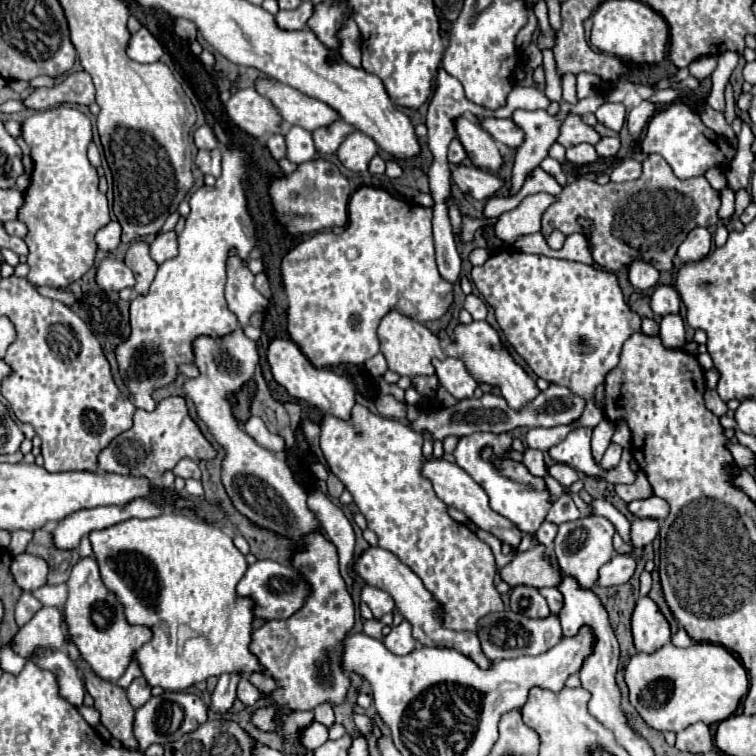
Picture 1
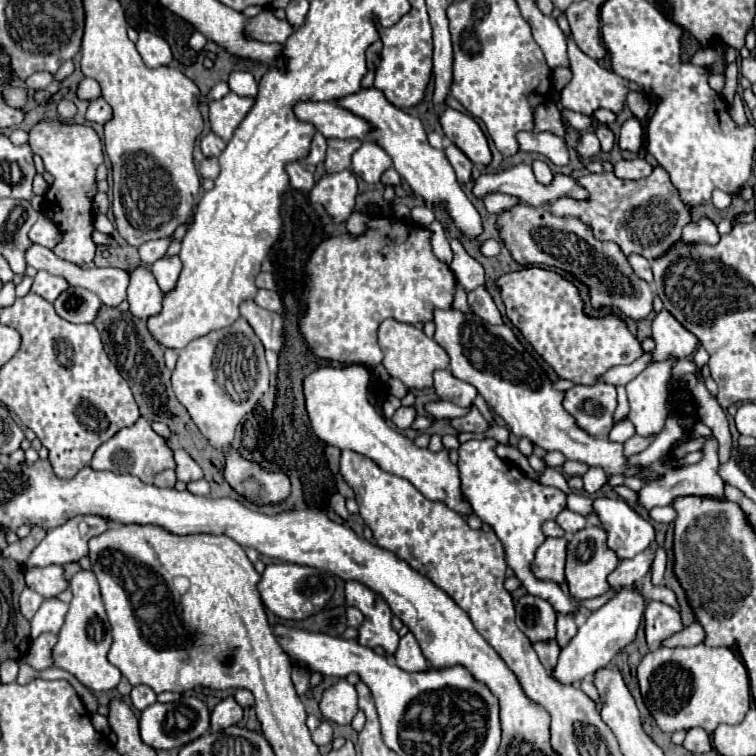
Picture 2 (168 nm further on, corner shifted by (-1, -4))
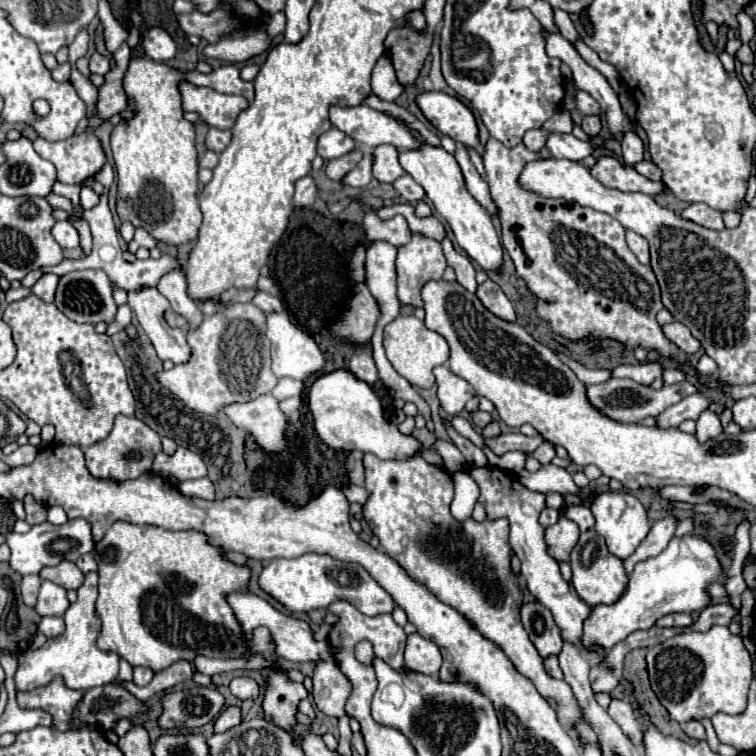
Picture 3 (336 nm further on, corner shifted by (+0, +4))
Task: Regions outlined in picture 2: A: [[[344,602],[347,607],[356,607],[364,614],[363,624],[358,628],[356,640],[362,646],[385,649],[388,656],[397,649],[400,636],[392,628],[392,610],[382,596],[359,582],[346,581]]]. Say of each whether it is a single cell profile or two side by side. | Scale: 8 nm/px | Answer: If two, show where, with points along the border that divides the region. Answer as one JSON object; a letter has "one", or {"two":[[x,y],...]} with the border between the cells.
{"A":"one"}

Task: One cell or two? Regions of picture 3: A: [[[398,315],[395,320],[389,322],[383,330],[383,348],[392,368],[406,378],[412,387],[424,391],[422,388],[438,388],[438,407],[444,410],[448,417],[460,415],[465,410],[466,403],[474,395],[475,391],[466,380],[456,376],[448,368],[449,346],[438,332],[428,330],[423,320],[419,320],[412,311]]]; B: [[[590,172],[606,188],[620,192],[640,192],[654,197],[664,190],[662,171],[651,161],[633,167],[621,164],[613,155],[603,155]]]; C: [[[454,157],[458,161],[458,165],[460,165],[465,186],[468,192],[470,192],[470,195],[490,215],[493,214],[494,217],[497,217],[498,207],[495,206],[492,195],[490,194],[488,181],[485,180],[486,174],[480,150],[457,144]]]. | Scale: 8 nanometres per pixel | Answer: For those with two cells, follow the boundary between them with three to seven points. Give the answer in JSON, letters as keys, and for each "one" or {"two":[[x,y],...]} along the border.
{"A":{"two":[[446,365],[438,364],[432,369],[435,385]]},"B":{"two":[[633,169],[649,179],[662,183]]},"C":{"two":[[466,147],[469,160],[484,179]]}}

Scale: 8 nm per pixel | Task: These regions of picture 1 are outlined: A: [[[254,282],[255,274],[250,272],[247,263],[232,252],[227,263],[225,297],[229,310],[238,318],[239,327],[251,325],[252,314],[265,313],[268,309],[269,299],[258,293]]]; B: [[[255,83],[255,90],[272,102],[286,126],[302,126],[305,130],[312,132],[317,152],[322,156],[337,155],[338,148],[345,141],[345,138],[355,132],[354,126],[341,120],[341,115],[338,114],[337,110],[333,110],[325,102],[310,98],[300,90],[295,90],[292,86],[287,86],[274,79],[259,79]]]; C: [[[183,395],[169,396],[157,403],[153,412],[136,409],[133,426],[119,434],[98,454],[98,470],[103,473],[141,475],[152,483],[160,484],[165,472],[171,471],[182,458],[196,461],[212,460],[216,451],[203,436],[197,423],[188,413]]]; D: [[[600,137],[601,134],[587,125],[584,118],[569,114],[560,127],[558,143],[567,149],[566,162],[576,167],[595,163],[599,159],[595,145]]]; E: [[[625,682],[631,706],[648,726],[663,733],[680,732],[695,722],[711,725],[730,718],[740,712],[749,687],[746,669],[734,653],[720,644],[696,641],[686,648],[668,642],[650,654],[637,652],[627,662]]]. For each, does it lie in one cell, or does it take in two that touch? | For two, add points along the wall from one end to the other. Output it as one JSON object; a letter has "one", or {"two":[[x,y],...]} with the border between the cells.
{"A":"one","B":{"two":[[341,120],[336,120],[329,125],[311,131]]},"C":"one","D":{"two":[[594,145],[583,142],[566,148]]},"E":"one"}

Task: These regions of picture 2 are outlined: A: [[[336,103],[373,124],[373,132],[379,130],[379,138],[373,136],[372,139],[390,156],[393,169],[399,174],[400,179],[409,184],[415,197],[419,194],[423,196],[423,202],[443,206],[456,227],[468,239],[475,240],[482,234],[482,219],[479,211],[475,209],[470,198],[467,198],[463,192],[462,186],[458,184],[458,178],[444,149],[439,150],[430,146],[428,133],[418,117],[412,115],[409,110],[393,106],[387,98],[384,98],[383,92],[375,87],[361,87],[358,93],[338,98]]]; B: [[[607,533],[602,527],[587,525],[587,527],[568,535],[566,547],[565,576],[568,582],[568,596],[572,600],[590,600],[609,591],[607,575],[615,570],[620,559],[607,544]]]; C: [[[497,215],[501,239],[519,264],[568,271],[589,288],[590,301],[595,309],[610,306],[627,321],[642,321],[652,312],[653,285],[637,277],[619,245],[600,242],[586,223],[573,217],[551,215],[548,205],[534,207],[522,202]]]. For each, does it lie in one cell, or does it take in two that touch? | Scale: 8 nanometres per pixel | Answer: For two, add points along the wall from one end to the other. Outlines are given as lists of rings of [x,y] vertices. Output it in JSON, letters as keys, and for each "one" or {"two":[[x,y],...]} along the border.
{"A":"one","B":"one","C":"one"}

